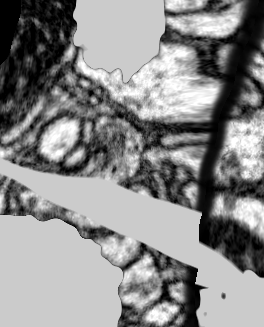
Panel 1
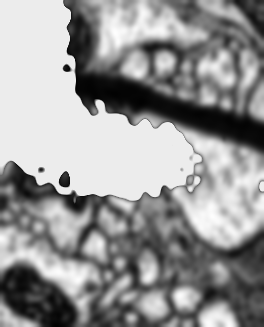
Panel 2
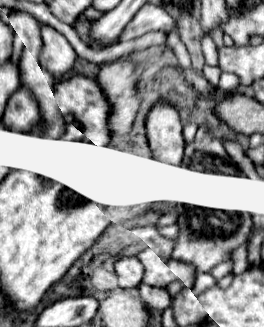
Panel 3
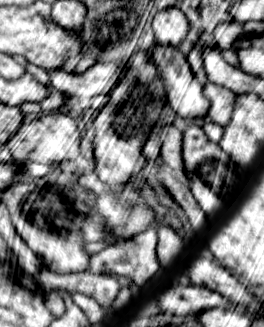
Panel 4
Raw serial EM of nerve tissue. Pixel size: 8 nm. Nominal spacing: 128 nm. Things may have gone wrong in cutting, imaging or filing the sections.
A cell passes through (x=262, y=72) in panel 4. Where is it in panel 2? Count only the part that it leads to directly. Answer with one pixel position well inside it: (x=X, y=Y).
(x=218, y=64)

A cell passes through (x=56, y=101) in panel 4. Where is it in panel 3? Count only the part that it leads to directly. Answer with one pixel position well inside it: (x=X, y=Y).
(x=212, y=75)

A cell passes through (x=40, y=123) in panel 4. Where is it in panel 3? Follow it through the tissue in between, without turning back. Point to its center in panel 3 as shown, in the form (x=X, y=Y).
(x=243, y=115)

